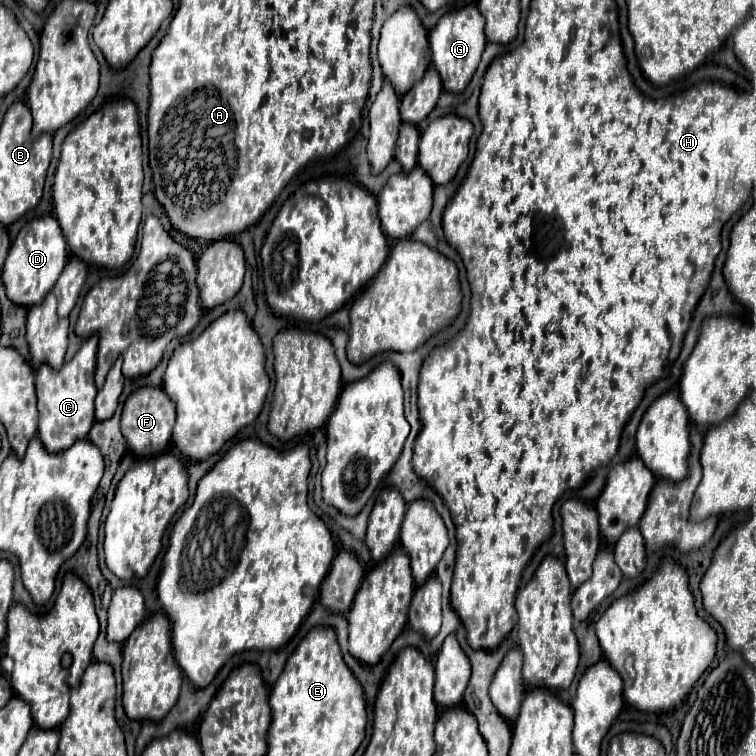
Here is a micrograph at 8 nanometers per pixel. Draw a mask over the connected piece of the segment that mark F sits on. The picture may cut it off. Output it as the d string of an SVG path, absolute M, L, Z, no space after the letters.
M143 386L135 390L123 404L121 432L127 440L127 446L139 456L155 456L163 452L163 448L171 438L173 424L175 424L175 406L159 386Z

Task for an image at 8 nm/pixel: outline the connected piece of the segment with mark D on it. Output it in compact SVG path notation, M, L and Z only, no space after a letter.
M41 216L27 226L21 228L17 234L13 246L9 248L5 268L3 268L3 284L7 288L7 296L11 302L19 306L33 306L45 298L45 294L55 286L59 274L63 272L63 266L67 262L67 242L63 238L61 226L53 216Z

